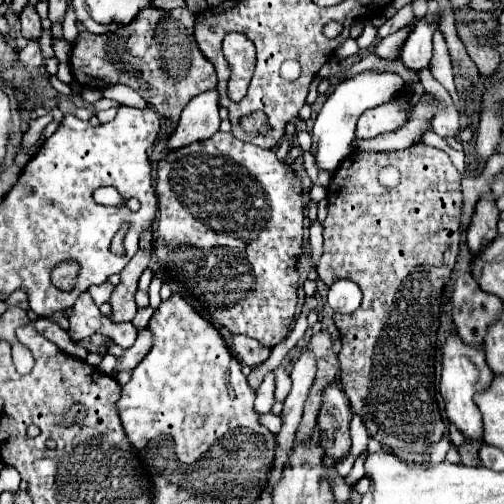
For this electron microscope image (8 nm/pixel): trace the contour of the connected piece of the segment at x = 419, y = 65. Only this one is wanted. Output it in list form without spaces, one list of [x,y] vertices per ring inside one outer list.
[[[419,19],[401,51],[401,61],[409,69],[417,71],[429,65],[431,55],[433,55],[431,37],[433,37],[433,27],[425,19]]]

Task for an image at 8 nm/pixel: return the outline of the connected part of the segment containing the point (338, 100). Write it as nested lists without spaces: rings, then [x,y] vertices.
[[[365,71],[365,73],[359,73],[351,79],[341,81],[337,85],[337,89],[329,95],[329,99],[325,101],[323,109],[319,111],[319,115],[313,123],[313,137],[317,139],[317,153],[315,153],[317,167],[321,171],[333,173],[339,167],[339,163],[353,149],[355,125],[357,125],[359,115],[367,109],[373,109],[377,105],[391,101],[399,93],[399,87],[403,87],[403,85],[405,83],[397,73],[377,73],[377,71]]]

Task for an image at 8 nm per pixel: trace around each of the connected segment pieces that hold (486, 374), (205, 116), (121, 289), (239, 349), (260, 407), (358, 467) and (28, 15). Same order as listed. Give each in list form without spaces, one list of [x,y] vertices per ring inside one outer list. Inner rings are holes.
[[[449,335],[443,345],[443,371],[441,371],[441,385],[439,391],[445,399],[445,413],[449,421],[471,441],[483,441],[483,423],[481,413],[473,401],[473,395],[485,391],[493,381],[493,371],[485,363],[483,347],[475,351],[473,347],[467,347],[461,343],[457,335]],[[477,371],[477,373],[475,373]]]
[[[217,89],[199,93],[183,109],[175,133],[169,137],[169,147],[183,147],[193,141],[203,141],[219,131],[219,93]]]
[[[149,227],[143,233],[143,239],[139,241],[139,251],[133,255],[129,265],[121,271],[121,283],[113,289],[113,293],[109,297],[113,323],[127,323],[135,317],[135,313],[137,313],[137,305],[135,305],[137,281],[139,281],[141,273],[149,267],[151,247],[153,247],[153,227]]]
[[[231,335],[229,347],[231,347],[233,355],[249,367],[263,363],[269,357],[269,351],[271,351],[269,347],[263,347],[261,343],[257,343],[251,337],[245,337],[245,335]]]
[[[267,373],[263,383],[259,385],[257,389],[257,399],[255,399],[255,411],[261,411],[261,413],[267,413],[271,411],[271,407],[275,405],[275,395],[273,395],[273,389],[275,389],[275,381],[273,381],[273,373]]]
[[[363,451],[357,459],[355,459],[355,463],[353,463],[353,469],[351,469],[351,473],[345,477],[345,481],[349,483],[349,485],[355,485],[363,475],[365,475],[365,455],[367,455],[367,451]]]
[[[25,5],[21,15],[21,33],[27,37],[27,39],[37,39],[41,35],[41,17],[37,15],[35,7],[33,5]]]

